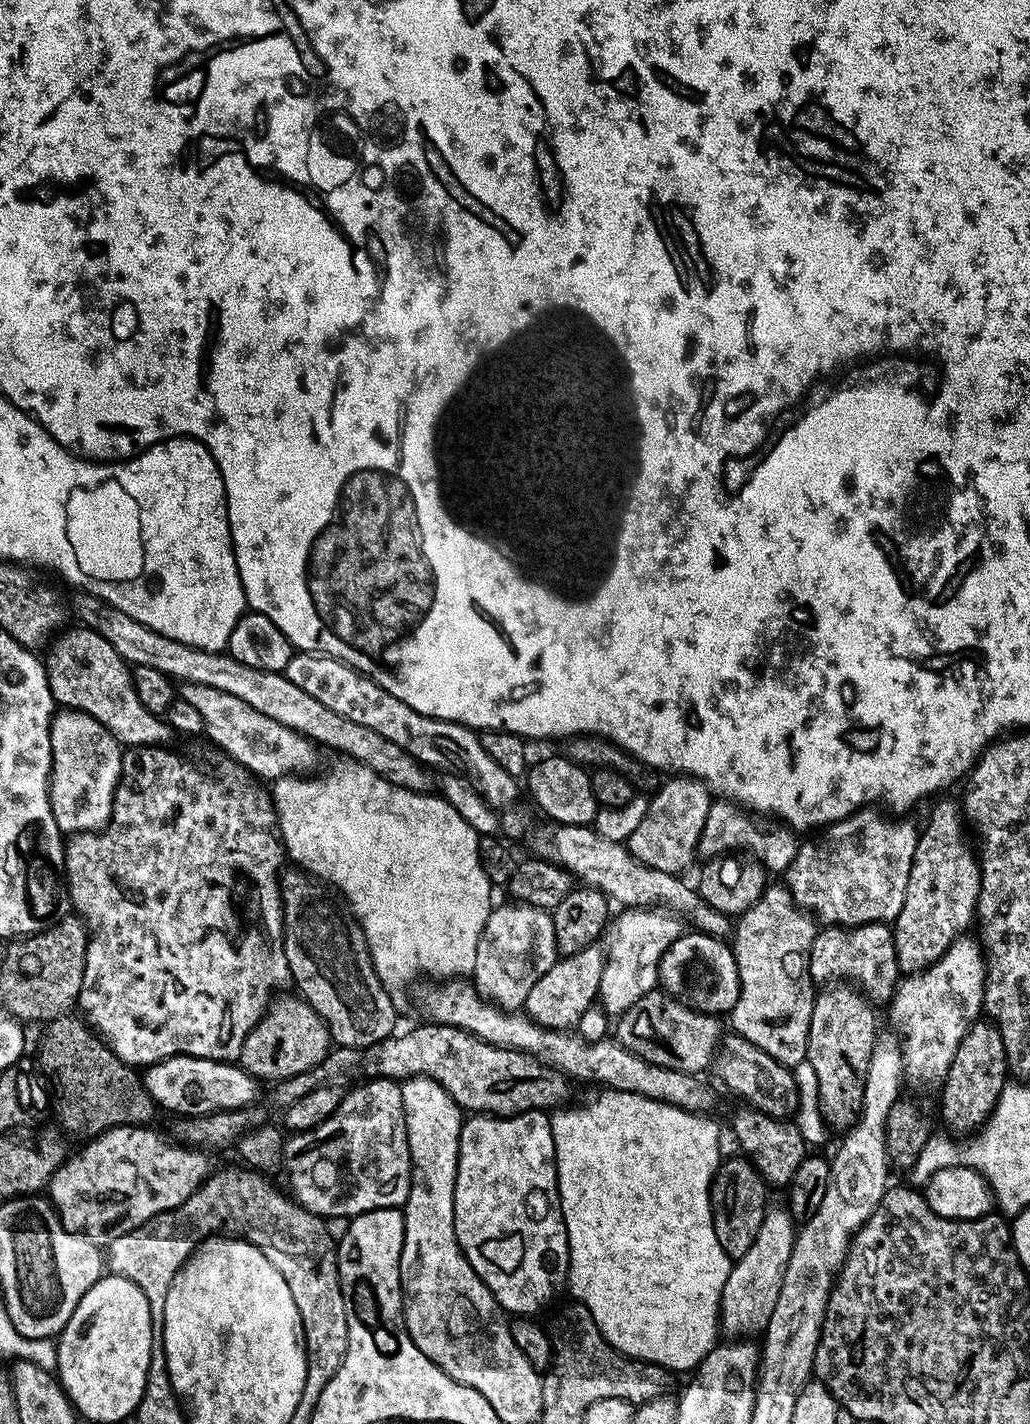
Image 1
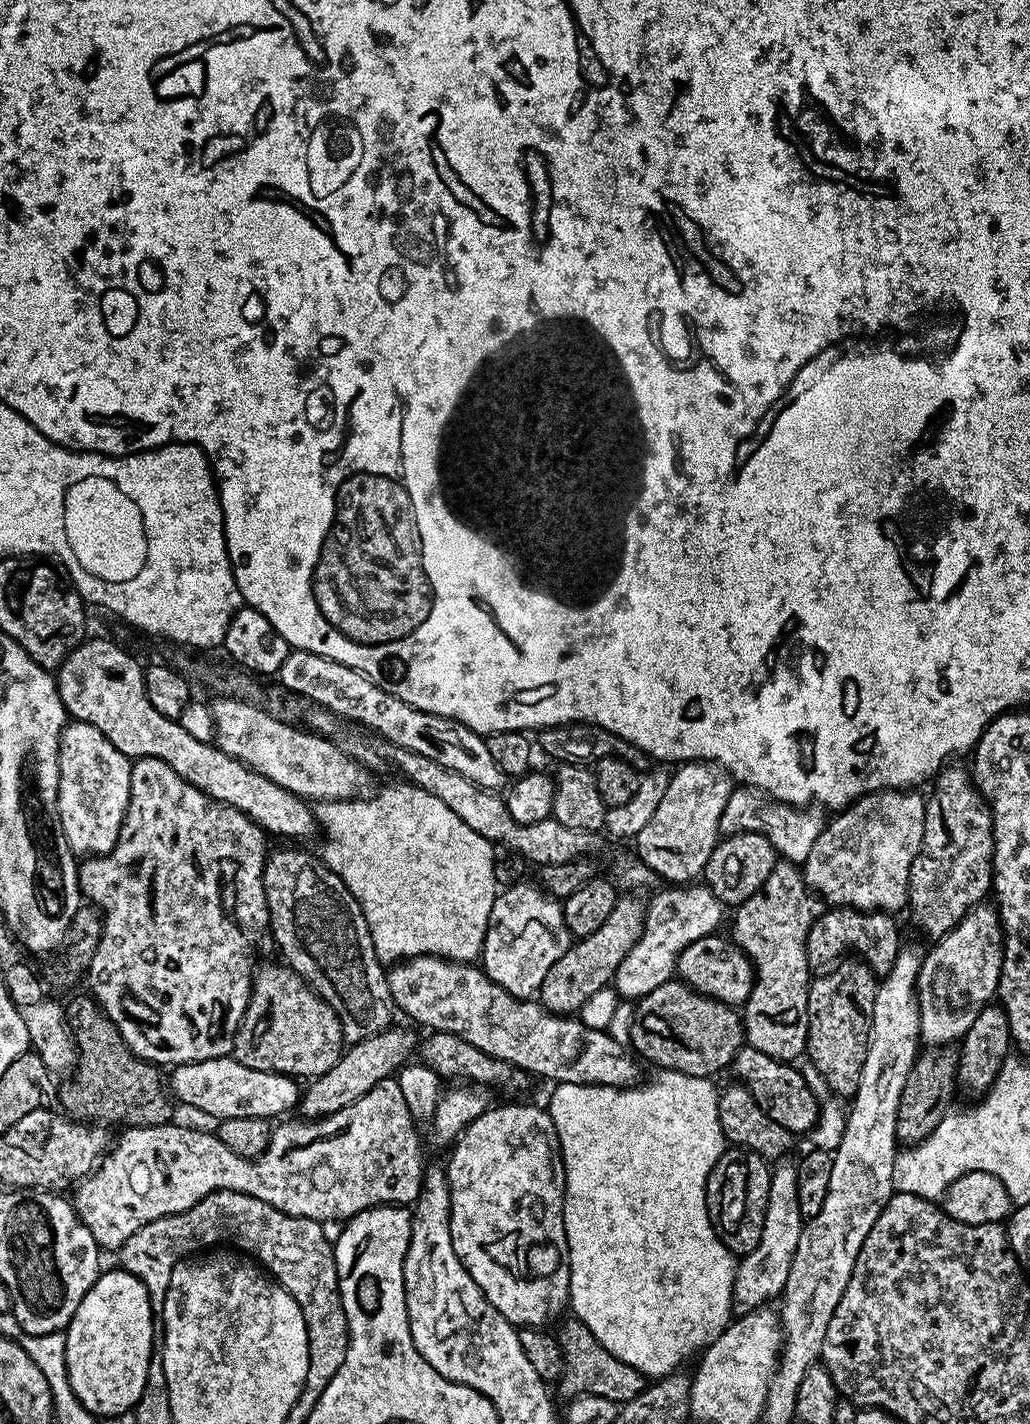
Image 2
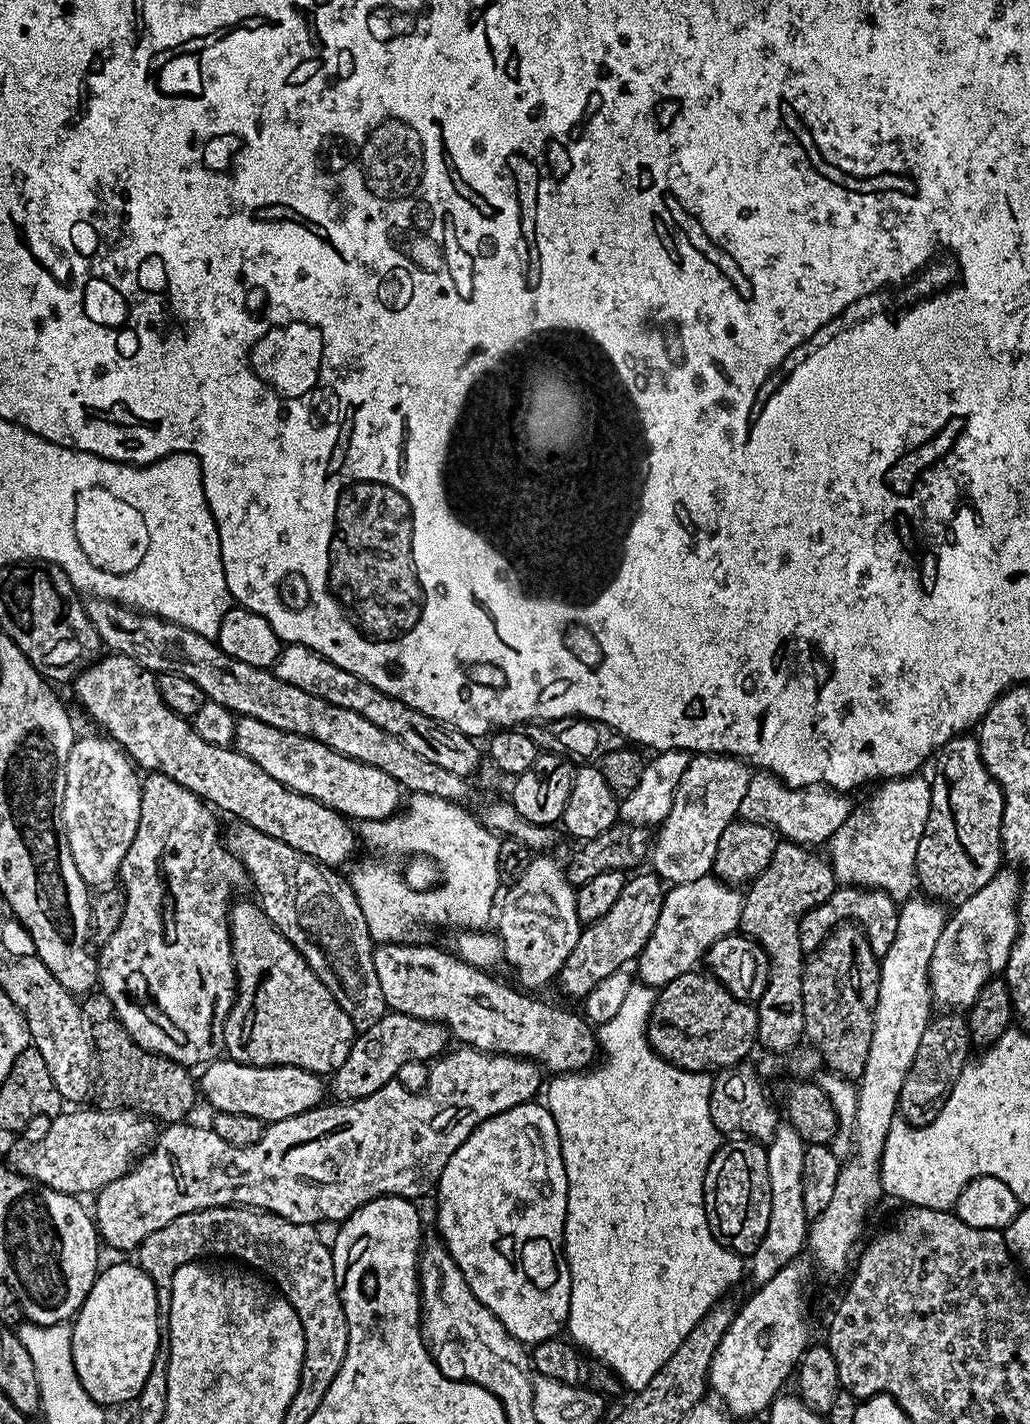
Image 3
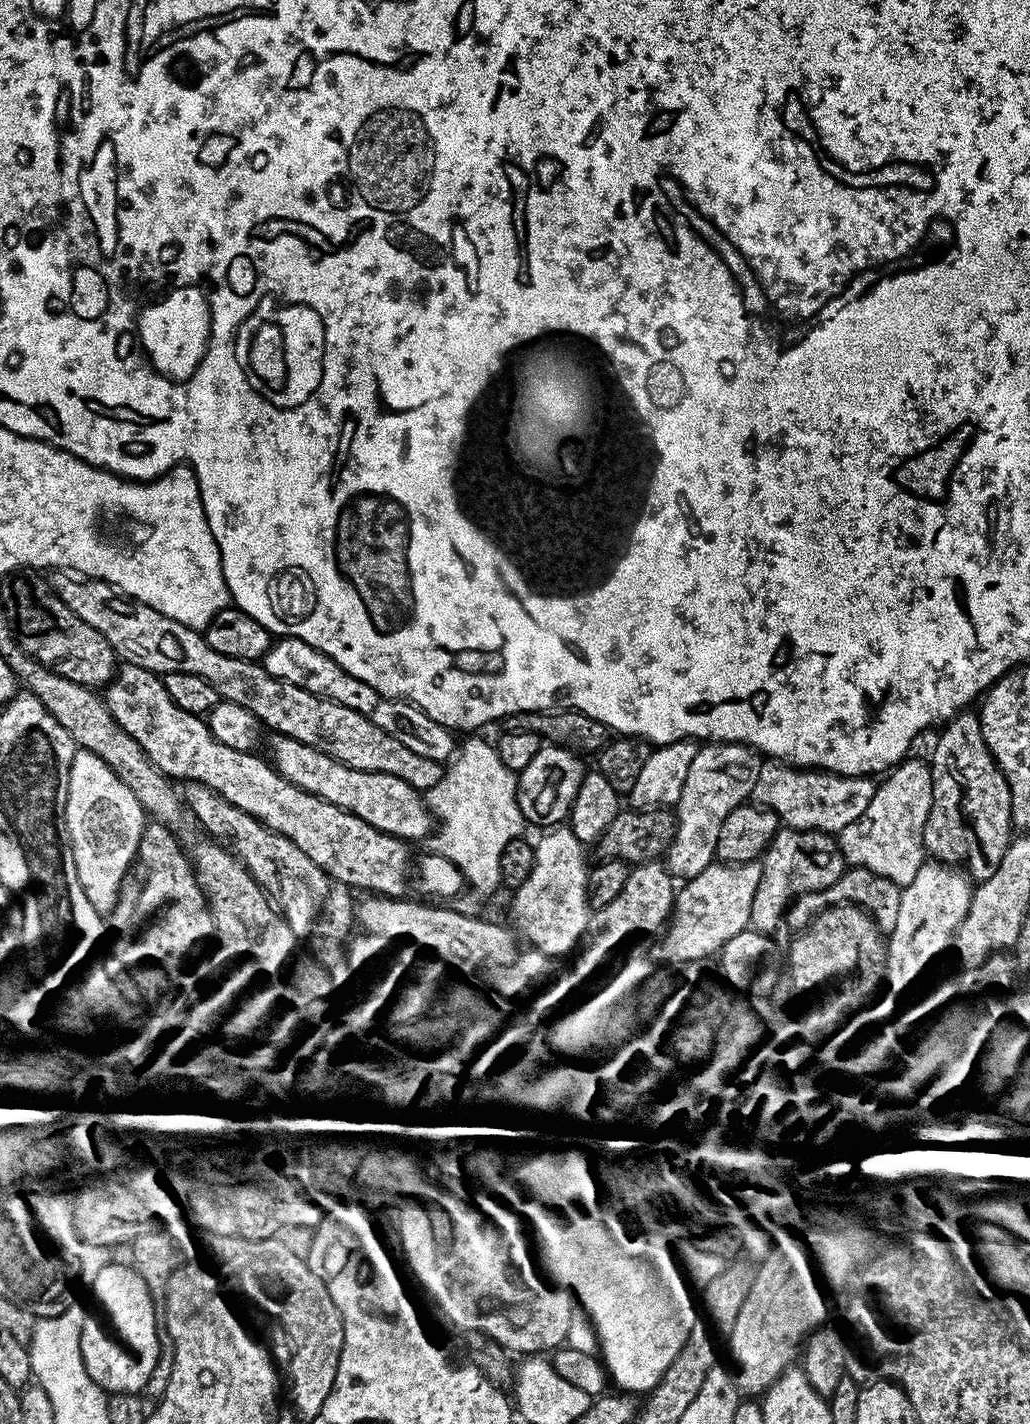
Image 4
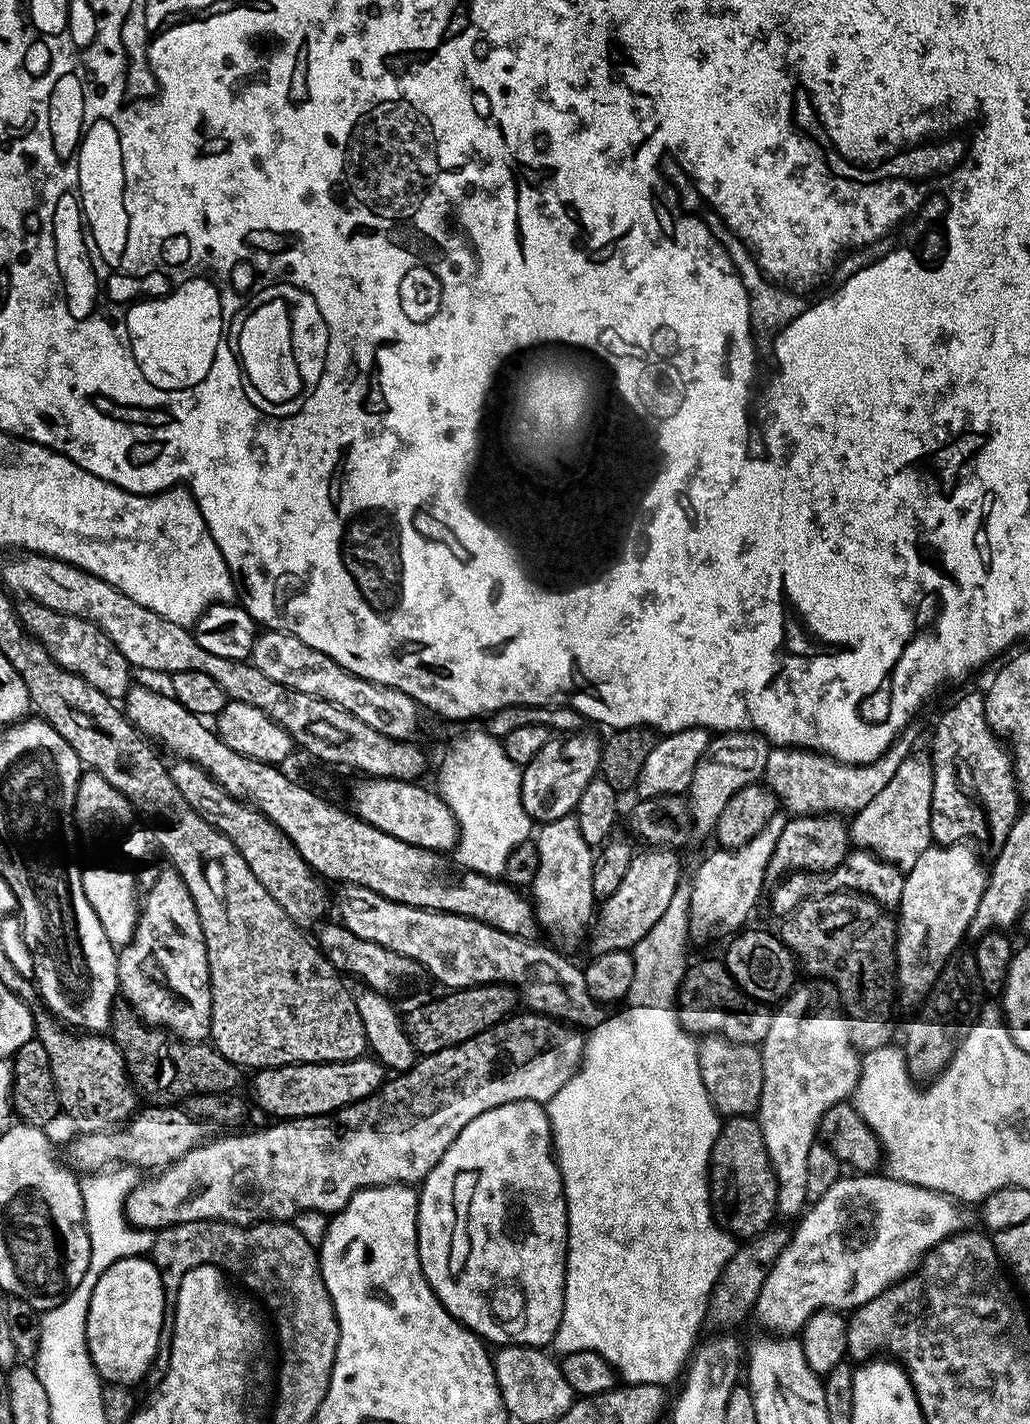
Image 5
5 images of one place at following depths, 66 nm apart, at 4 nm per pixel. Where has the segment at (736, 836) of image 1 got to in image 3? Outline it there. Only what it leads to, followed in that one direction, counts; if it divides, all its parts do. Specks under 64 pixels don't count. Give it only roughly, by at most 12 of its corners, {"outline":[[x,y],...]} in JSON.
{"outline":[[753,775],[738,816],[824,846],[854,804],[823,786]]}

